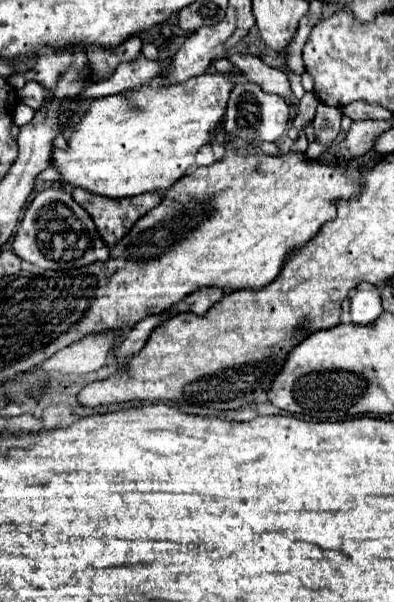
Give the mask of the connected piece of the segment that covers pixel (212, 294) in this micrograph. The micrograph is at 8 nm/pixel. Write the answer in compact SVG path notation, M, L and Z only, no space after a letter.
M202 287L194 293L190 293L184 301L188 303L188 309L196 315L204 315L218 299L222 299L224 291L220 287Z

